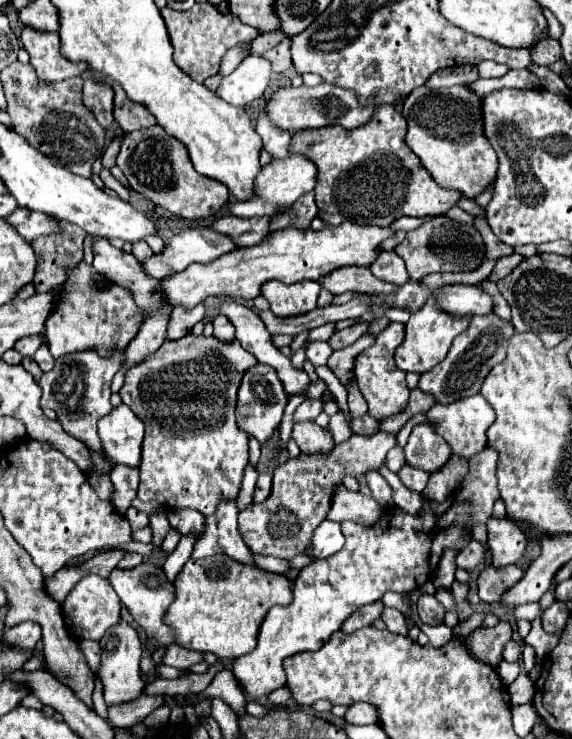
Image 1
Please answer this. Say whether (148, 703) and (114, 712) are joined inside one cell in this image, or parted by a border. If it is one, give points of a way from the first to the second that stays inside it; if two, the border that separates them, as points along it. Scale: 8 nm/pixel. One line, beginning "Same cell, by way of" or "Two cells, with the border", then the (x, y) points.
Same cell, by way of (131, 707)

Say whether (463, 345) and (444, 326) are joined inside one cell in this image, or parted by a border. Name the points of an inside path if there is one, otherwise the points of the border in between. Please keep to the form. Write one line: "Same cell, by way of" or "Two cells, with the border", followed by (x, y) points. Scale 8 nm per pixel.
Two cells, with the border (421, 376), (423, 373), (431, 372), (431, 369), (434, 369), (445, 359), (447, 353), (450, 352), (453, 341), (468, 329), (469, 318)

